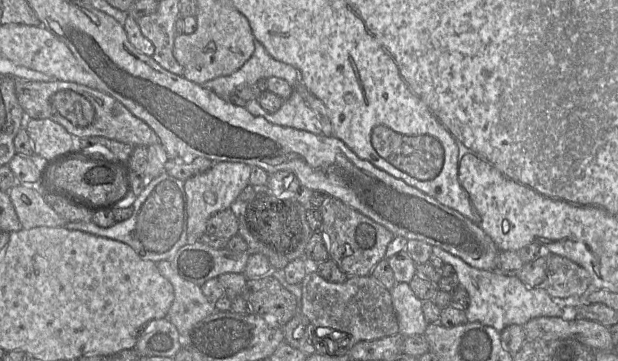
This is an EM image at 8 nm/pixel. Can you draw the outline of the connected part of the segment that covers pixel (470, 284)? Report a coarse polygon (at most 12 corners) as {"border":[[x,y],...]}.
{"border":[[440,247],[468,292],[468,322],[499,333],[573,303],[517,276],[477,269]]}

